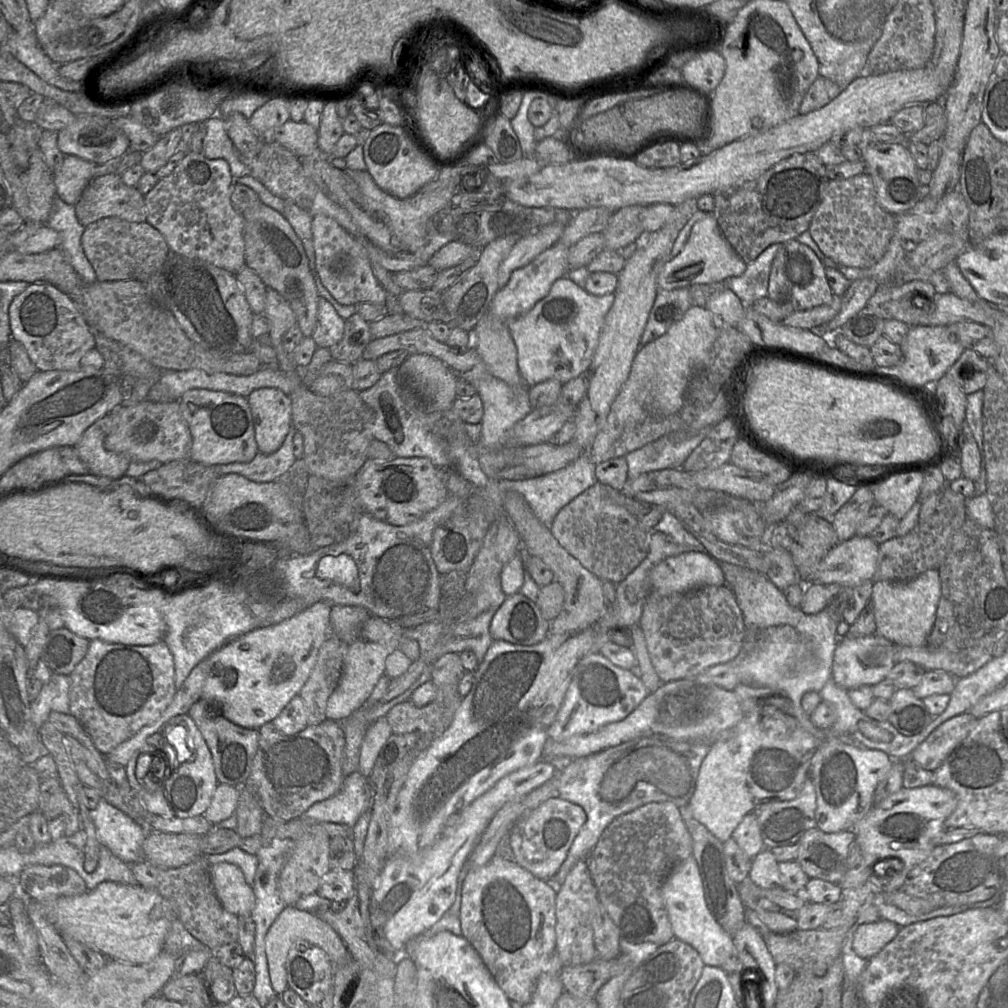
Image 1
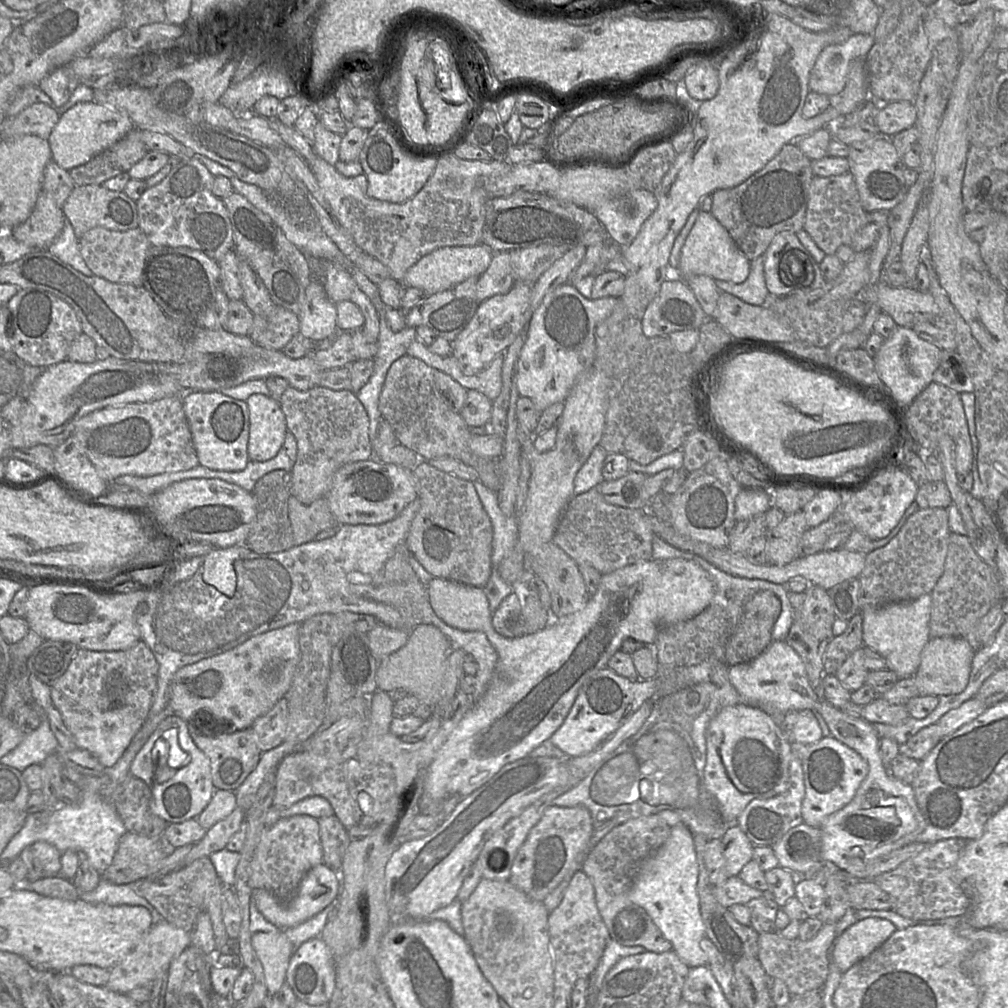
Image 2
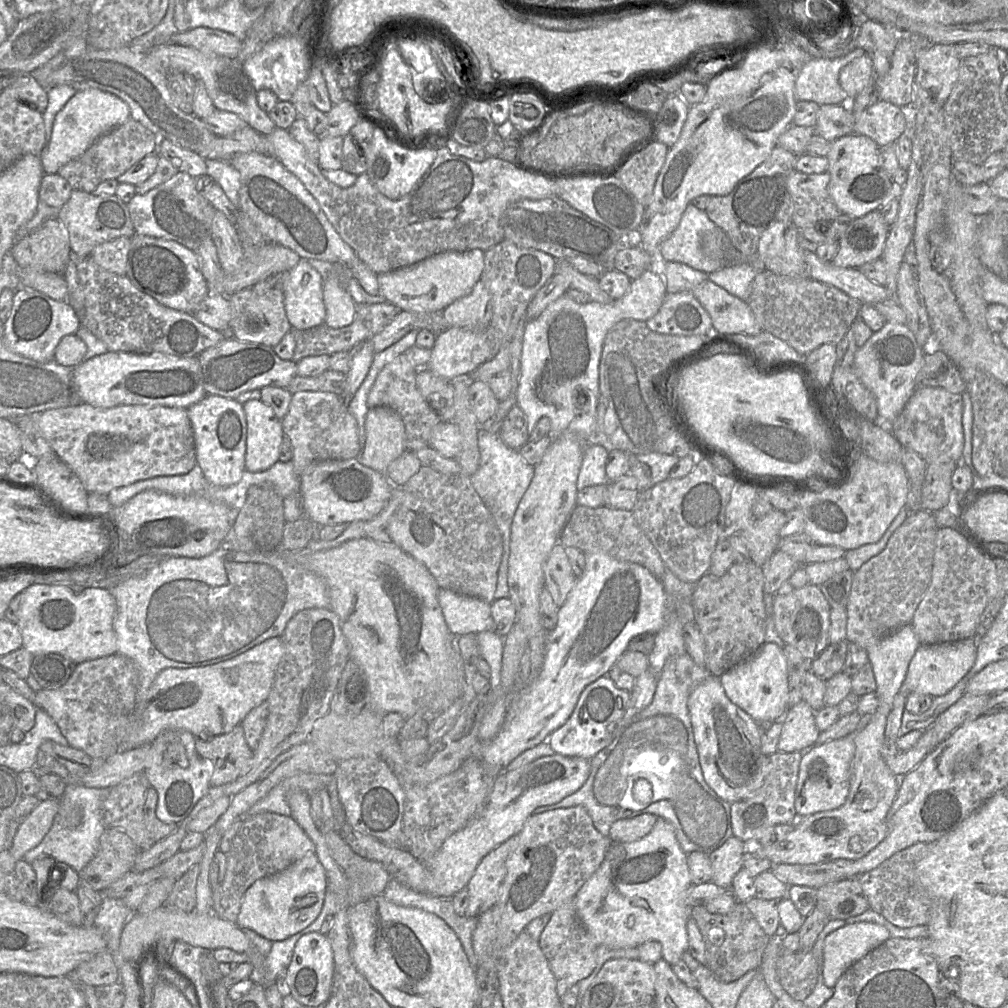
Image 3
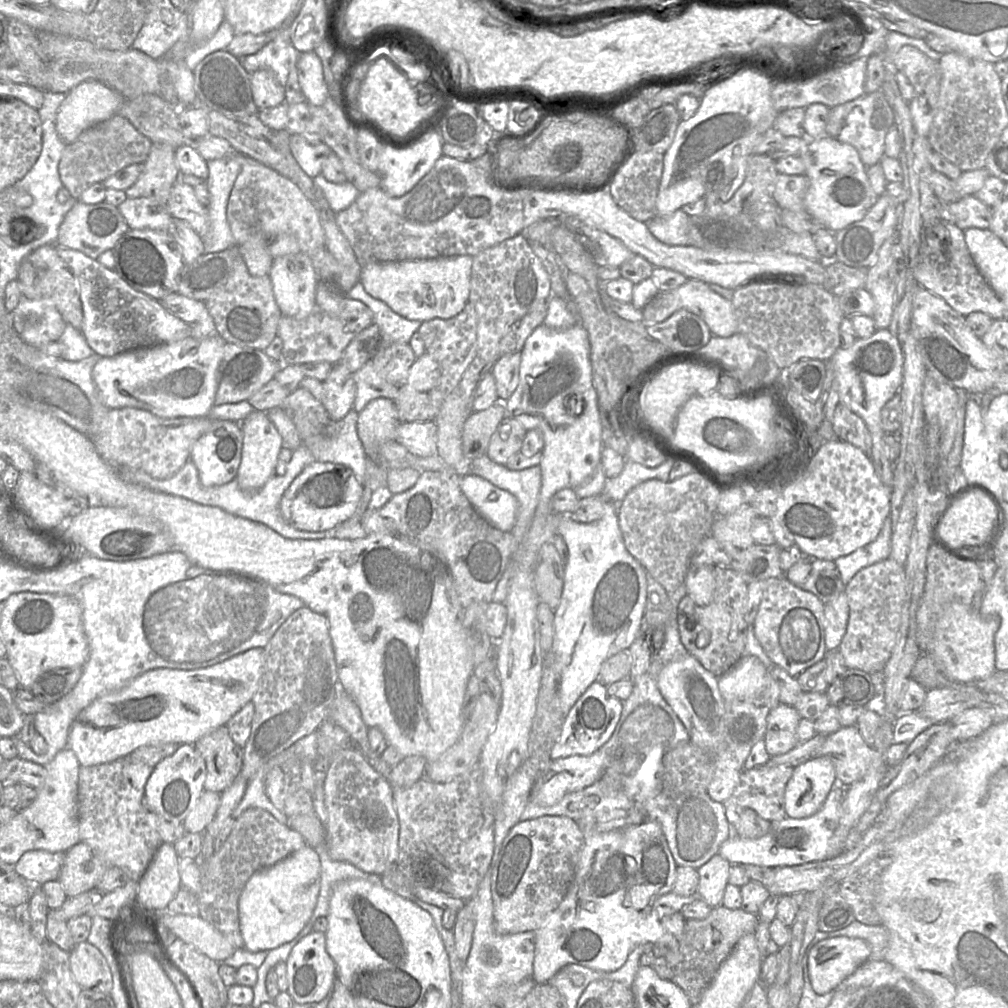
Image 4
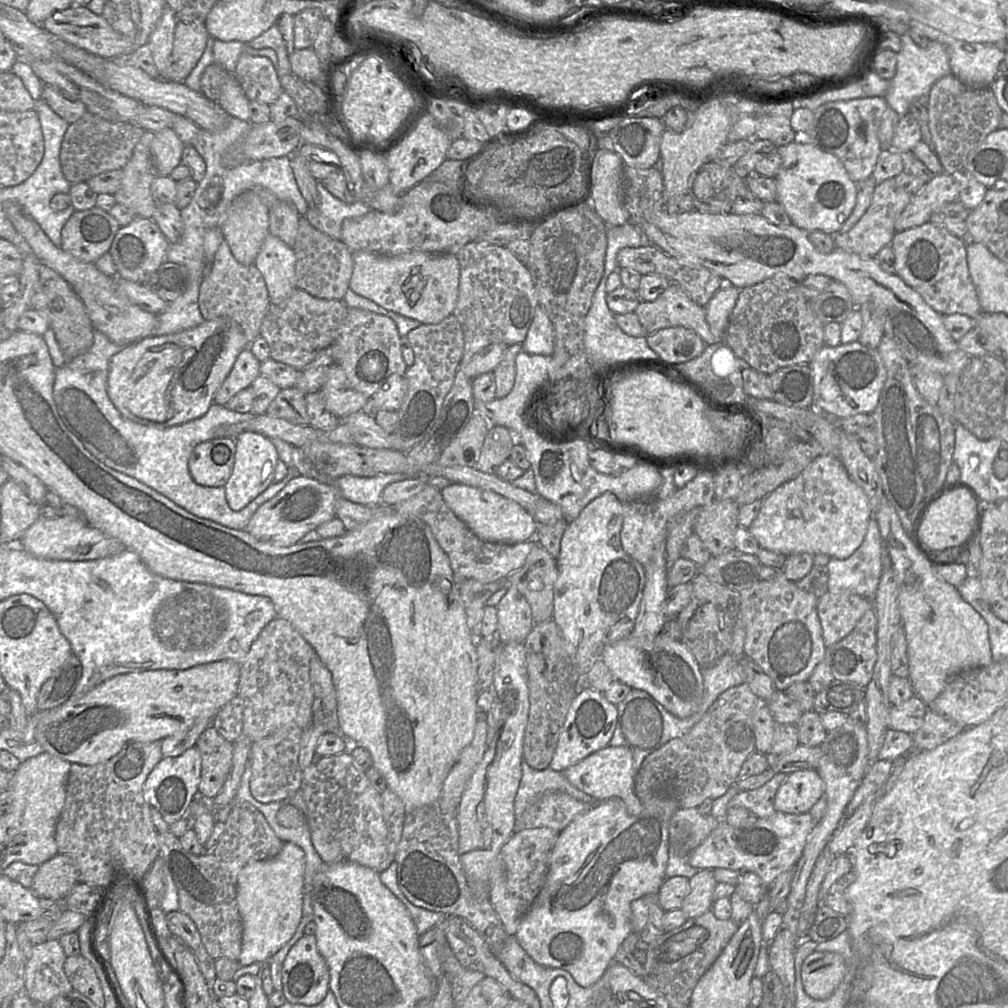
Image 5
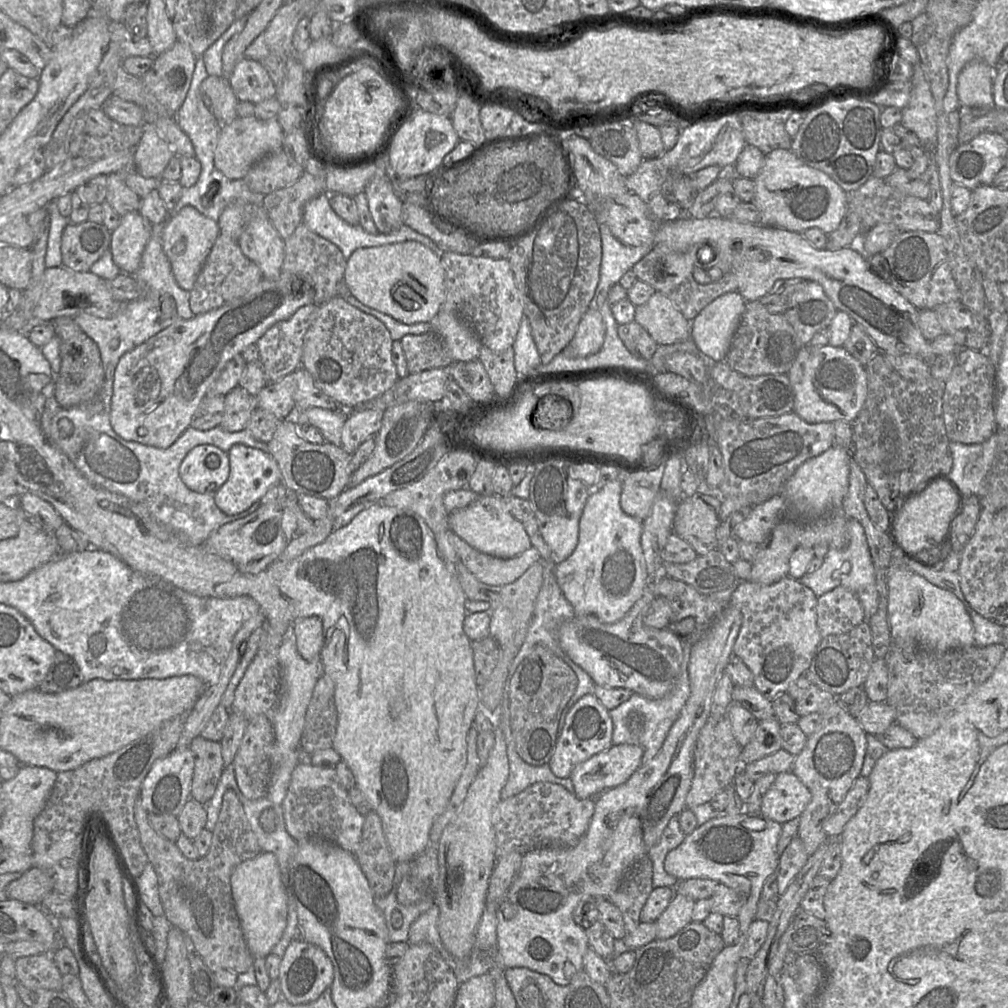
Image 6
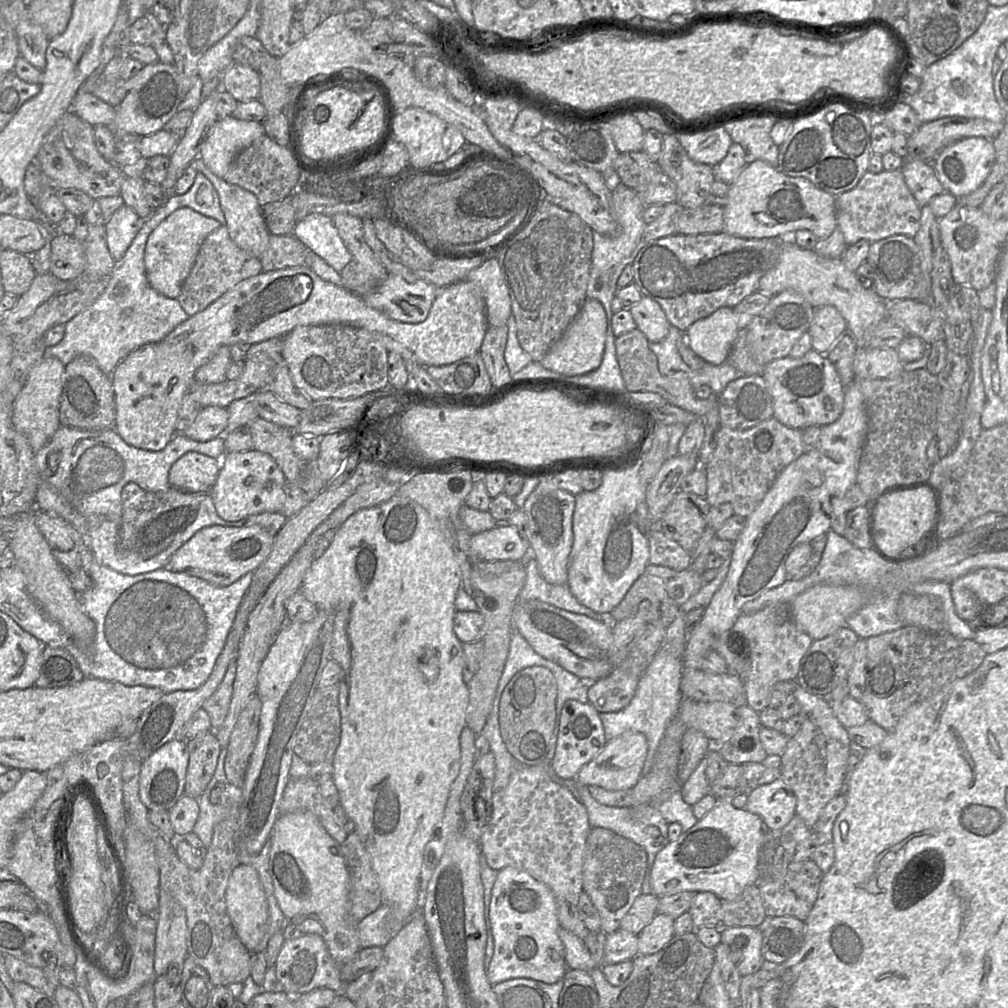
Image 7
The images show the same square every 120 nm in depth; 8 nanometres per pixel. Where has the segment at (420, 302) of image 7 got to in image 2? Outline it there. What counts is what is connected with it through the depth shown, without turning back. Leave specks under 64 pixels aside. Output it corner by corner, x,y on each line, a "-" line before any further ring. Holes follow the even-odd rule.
484,244
474,246
448,246
433,250
410,267
401,279
405,288
418,288
428,296
447,290
464,280
480,276
489,267
494,252

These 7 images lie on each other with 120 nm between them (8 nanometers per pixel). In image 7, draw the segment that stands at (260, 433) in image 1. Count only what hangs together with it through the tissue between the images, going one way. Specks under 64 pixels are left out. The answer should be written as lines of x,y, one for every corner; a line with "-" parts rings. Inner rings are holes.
259,450
225,453
221,469
209,494
217,514
226,521
238,521
263,512
279,512
285,503
285,477
275,460

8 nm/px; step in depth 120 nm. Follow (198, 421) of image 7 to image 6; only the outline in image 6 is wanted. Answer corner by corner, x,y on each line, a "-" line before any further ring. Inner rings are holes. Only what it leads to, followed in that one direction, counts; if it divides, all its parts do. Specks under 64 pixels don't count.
238,386
224,396
224,414
219,426
229,432
243,430
257,408
256,396

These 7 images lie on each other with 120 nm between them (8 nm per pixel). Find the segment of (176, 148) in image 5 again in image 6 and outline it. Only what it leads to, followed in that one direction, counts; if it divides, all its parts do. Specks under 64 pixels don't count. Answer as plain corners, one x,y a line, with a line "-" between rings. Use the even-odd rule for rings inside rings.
143,127
144,133
134,150
135,172
145,178
160,178
176,155
154,127

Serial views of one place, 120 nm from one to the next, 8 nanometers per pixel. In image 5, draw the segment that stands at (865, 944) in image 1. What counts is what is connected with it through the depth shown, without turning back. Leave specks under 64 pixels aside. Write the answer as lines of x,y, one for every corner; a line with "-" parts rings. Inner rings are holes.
815,950
801,966
801,980
806,993
815,999
824,999
837,987
846,973
846,961
834,952

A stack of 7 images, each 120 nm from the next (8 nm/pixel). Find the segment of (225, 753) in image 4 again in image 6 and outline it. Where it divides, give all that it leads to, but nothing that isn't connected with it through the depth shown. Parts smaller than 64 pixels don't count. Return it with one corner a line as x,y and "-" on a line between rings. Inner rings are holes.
198,736
189,748
195,762
190,796
204,804
212,798
225,767
221,744

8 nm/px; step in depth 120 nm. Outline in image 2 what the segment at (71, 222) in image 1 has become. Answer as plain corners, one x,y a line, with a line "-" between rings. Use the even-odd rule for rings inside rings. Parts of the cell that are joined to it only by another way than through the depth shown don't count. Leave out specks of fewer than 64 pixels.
65,219
61,233
48,247
49,251
64,263
70,265
85,276
94,275
84,262
78,245
78,239
71,223

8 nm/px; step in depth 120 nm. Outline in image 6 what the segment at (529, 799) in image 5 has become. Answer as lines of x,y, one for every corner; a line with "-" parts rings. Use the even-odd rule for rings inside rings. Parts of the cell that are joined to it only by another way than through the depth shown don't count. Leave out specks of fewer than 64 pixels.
508,741
507,756
509,761
508,780
501,791
501,799
513,797
536,782
555,783
563,786
570,793
575,789
570,778
559,778
553,774
549,763
533,766
526,763
518,754
515,741

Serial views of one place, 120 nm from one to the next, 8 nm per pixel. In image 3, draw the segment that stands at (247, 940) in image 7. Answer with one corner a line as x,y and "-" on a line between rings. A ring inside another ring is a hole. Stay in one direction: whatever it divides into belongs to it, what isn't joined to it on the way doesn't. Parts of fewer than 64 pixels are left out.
315,853
308,854
284,870
254,882
244,895
237,924
272,942
285,940
316,920
322,910
327,887
323,865

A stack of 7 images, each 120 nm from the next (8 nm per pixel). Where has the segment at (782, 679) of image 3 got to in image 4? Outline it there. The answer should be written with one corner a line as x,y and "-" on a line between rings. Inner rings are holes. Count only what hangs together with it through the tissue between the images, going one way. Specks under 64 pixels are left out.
752,655
743,656
718,678
723,700
747,700
761,693
768,683
768,668

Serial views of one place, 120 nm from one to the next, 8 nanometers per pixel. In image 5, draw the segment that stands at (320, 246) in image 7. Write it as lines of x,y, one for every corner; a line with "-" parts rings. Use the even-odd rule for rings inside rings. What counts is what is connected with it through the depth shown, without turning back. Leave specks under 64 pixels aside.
317,182
319,204
308,207
305,218
317,230
330,237
341,239
341,226
345,219
364,216
371,209
362,201
347,204
333,196
320,182

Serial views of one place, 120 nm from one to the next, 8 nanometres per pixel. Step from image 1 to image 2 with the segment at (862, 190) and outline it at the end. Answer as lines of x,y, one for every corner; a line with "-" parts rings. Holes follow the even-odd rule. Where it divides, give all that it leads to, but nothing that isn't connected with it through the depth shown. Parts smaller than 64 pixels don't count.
850,172
812,179
803,229
825,254
835,254
842,245
850,245
853,236
868,223
868,212
861,205
859,193

